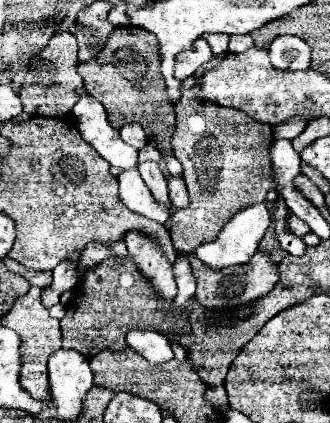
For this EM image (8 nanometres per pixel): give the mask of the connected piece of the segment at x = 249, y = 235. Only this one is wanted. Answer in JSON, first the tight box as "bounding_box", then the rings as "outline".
{"bounding_box":[194,204,270,270],"outline":[[[266,204],[248,206],[230,218],[230,222],[222,228],[222,232],[218,234],[218,238],[214,242],[198,246],[194,254],[212,270],[220,270],[220,268],[236,266],[236,264],[248,264],[250,258],[256,254],[258,244],[264,238],[268,226],[270,226],[270,212],[268,212]]]}

